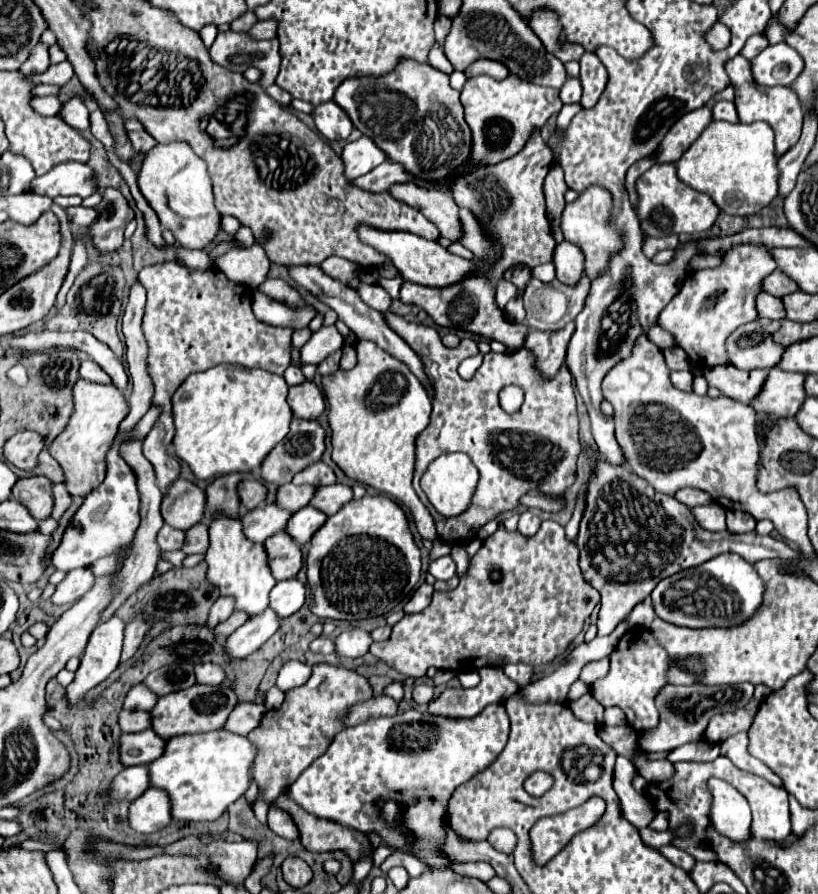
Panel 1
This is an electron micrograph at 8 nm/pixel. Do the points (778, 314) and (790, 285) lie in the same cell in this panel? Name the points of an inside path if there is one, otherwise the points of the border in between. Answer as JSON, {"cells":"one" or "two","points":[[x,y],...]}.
{"cells":"two","points":[[763,291],[766,291],[768,292],[768,294],[772,294],[772,296],[777,296],[778,298],[782,299]]}

